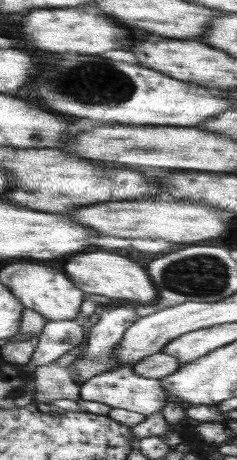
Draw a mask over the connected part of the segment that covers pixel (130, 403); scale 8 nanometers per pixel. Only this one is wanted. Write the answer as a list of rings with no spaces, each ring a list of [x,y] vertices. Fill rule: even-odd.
[[[127,364],[115,370],[99,373],[95,377],[91,377],[89,381],[85,381],[80,386],[80,400],[83,401],[99,401],[105,403],[112,408],[120,407],[129,411],[137,411],[143,415],[153,415],[163,409],[169,401],[167,392],[161,386],[160,379],[149,379],[140,375],[135,375],[132,366]]]

